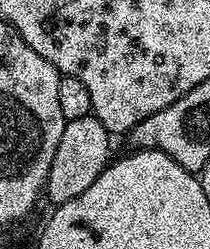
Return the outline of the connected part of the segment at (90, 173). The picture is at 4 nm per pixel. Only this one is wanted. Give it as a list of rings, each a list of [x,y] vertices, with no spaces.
[[[95,114],[78,116],[78,120],[70,120],[64,123],[62,128],[62,140],[58,140],[58,149],[54,151],[54,164],[50,164],[48,179],[45,180],[43,193],[52,201],[53,207],[66,204],[86,192],[94,184],[98,176],[113,161],[112,154],[113,135],[99,122]]]

